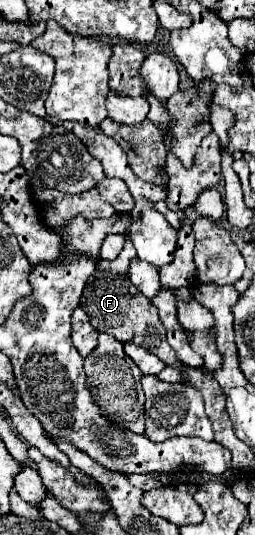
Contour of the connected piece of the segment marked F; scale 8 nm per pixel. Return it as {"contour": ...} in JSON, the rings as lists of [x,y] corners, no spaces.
{"contour":[[[95,271],[81,295],[81,307],[85,307],[85,313],[89,315],[89,321],[97,331],[109,333],[123,343],[135,343],[149,353],[155,353],[167,365],[177,363],[175,351],[165,339],[165,327],[157,315],[157,307],[151,305],[151,301],[129,281],[127,275],[121,277],[117,273]]]}

